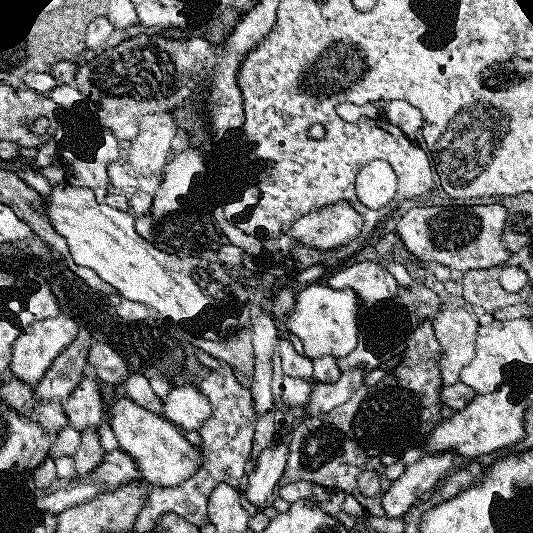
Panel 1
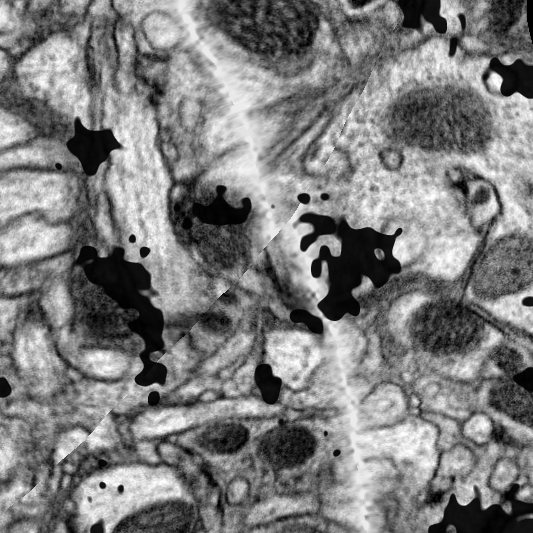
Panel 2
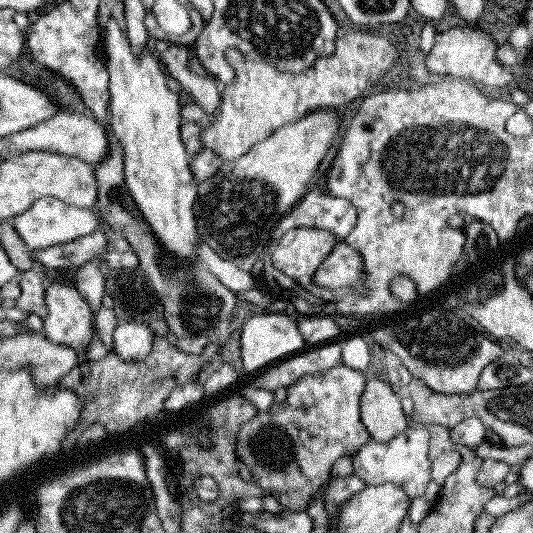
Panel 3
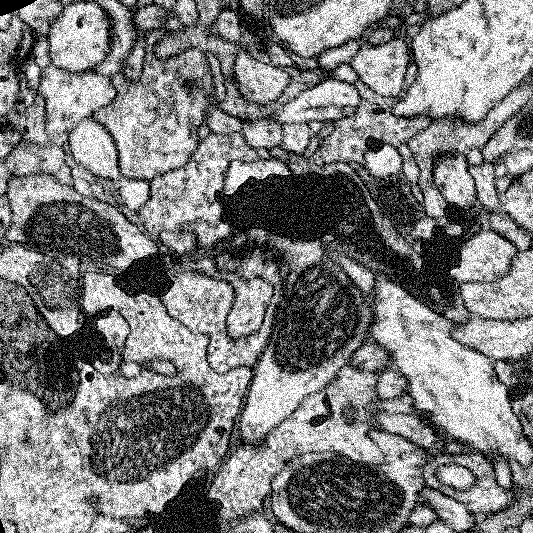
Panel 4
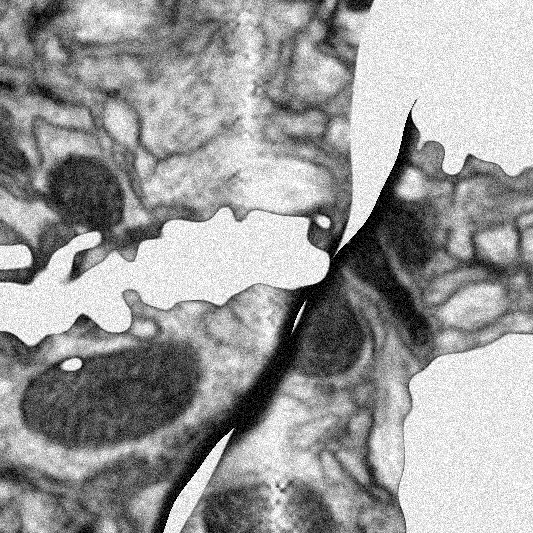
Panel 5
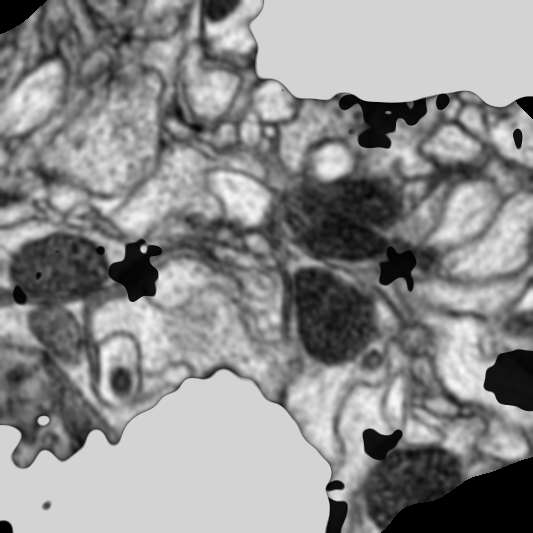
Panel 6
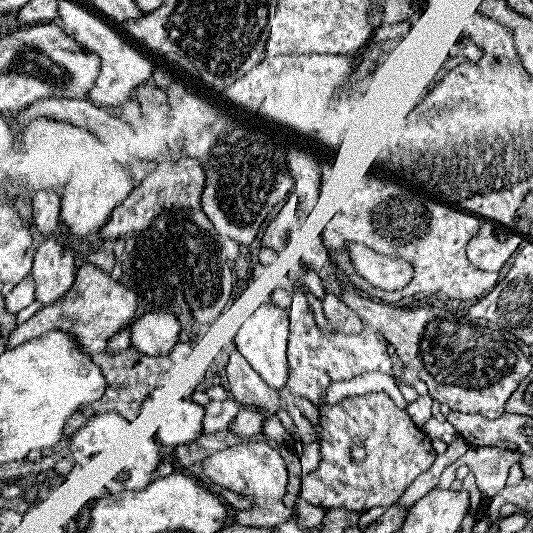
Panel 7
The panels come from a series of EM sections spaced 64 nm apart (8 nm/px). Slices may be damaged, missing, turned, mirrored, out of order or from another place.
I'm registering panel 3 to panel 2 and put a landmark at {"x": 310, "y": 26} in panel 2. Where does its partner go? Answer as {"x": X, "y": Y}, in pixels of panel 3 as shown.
{"x": 311, "y": 30}

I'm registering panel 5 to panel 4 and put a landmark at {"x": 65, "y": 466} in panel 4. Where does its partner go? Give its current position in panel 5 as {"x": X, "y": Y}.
{"x": 0, "y": 392}

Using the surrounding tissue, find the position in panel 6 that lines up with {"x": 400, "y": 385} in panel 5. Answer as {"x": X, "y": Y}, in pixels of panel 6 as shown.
{"x": 433, "y": 312}

